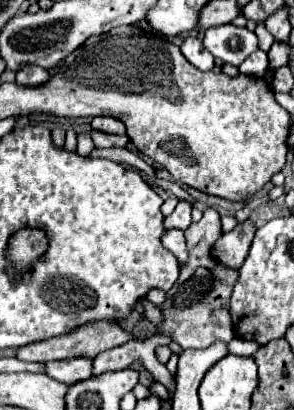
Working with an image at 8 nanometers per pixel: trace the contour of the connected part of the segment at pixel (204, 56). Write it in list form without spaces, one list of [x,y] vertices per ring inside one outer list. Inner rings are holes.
[[[186,38],[184,44],[180,46],[180,50],[182,50],[184,58],[186,58],[192,66],[196,66],[198,70],[210,72],[210,70],[214,68],[214,58],[212,58],[212,54],[202,46],[202,42],[200,42],[198,38]]]

